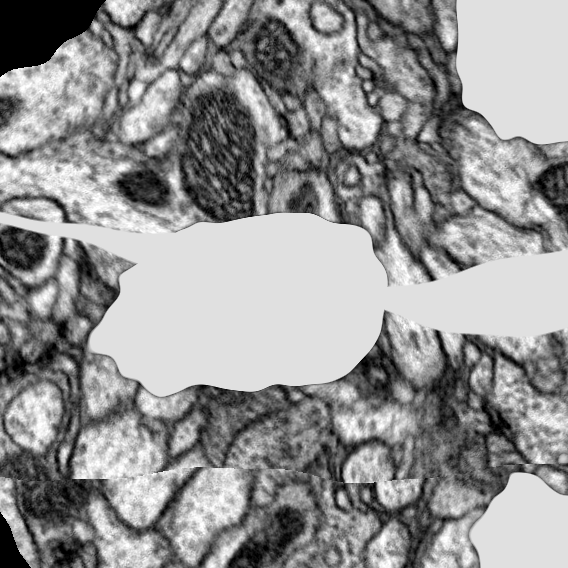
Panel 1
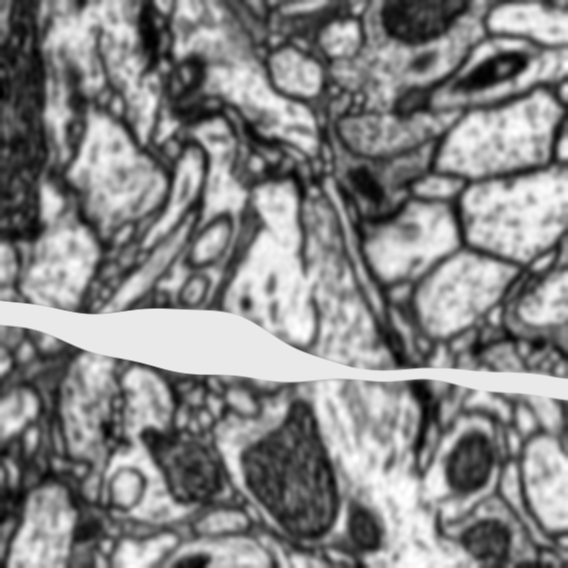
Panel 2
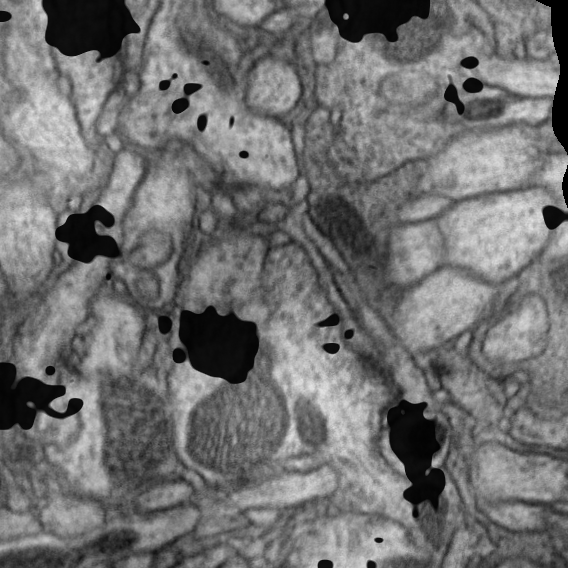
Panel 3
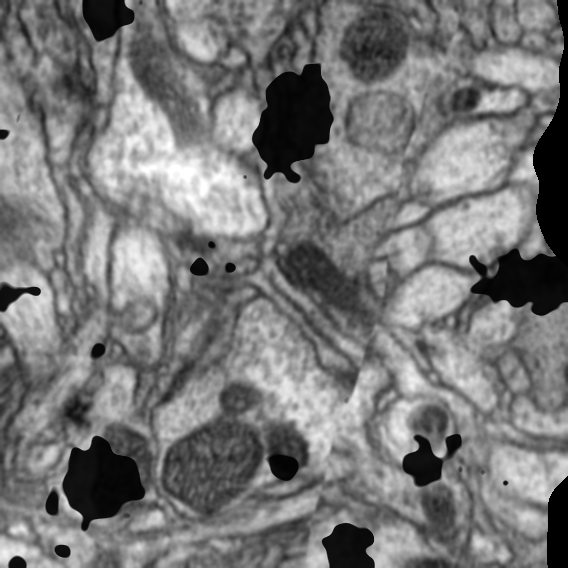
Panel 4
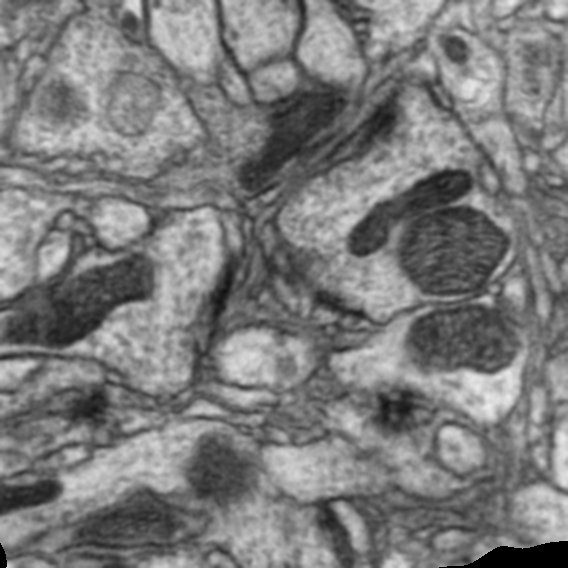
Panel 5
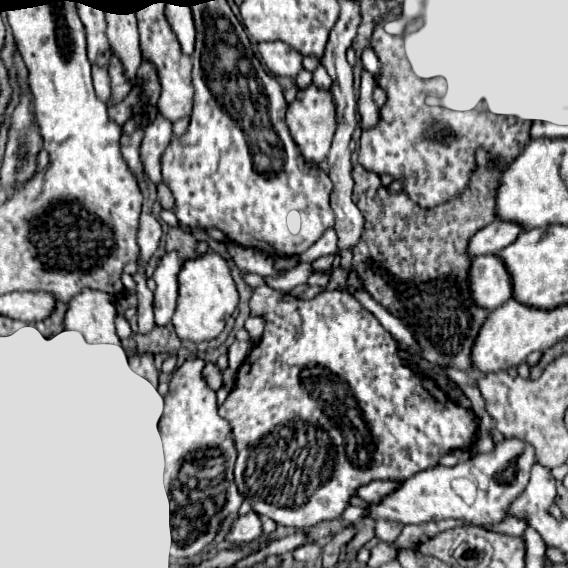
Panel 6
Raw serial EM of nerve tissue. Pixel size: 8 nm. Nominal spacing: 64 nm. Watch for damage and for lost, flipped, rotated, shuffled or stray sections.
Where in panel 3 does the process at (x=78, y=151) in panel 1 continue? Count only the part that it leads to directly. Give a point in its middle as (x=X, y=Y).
(x=252, y=400)

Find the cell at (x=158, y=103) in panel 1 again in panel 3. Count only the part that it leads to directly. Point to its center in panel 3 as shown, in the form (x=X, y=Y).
(x=287, y=490)

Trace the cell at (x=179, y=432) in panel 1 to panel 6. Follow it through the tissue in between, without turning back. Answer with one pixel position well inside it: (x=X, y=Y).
(x=493, y=240)

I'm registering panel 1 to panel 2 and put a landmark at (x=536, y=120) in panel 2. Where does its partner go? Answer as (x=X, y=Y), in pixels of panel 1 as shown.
(x=183, y=547)

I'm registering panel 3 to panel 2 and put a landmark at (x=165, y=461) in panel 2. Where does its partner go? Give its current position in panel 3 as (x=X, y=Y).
(x=109, y=413)

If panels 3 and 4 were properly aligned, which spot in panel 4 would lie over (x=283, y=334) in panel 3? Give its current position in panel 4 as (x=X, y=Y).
(x=258, y=378)

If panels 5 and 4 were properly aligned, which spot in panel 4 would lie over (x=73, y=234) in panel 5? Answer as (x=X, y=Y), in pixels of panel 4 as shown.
(x=225, y=67)

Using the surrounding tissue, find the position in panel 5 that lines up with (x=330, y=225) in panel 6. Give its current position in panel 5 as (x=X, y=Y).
(x=210, y=212)

